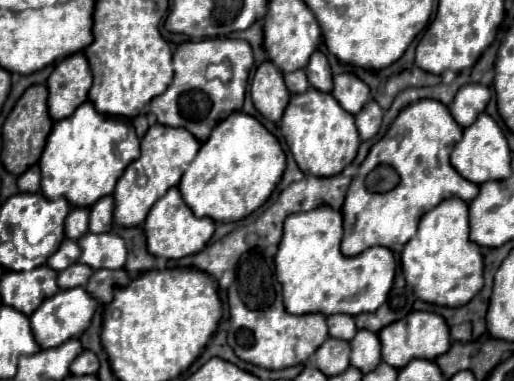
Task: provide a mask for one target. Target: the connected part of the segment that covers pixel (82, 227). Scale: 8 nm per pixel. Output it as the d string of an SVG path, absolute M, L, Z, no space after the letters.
M73 207L65 221L65 235L69 239L79 239L83 233L87 233L89 227L89 209L87 207Z

